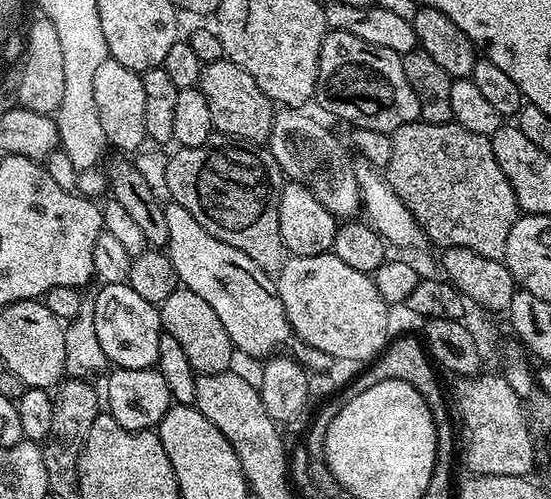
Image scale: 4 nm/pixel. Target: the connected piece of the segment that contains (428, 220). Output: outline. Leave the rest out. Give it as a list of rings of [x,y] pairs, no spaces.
[[[454,122],[406,124],[390,133],[390,138],[392,153],[389,154],[385,177],[397,197],[412,212],[424,237],[439,244],[440,249],[461,246],[465,250],[473,250],[473,254],[485,254],[485,258],[502,260],[509,230],[521,213],[513,194],[513,186],[509,186],[509,178],[505,178],[505,174],[501,174],[501,166],[497,166],[490,139],[481,134],[473,134],[473,130],[465,130]]]

